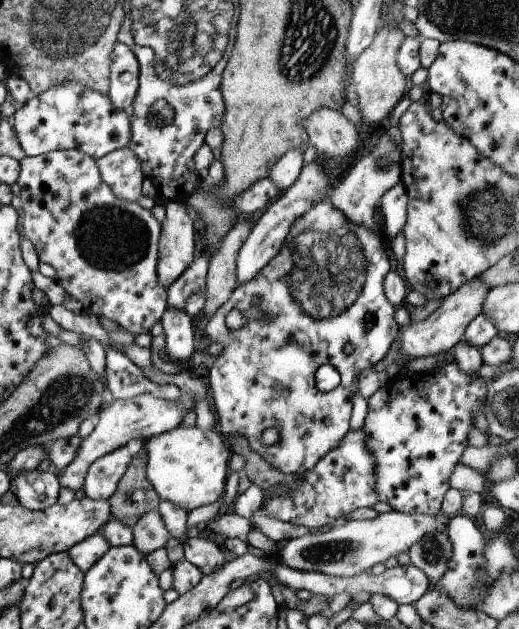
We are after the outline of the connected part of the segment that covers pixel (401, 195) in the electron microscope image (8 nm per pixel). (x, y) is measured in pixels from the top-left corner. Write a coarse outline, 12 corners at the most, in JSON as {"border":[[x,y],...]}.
{"border":[[401,184],[380,197],[382,234],[394,239],[406,220],[407,196]]}

